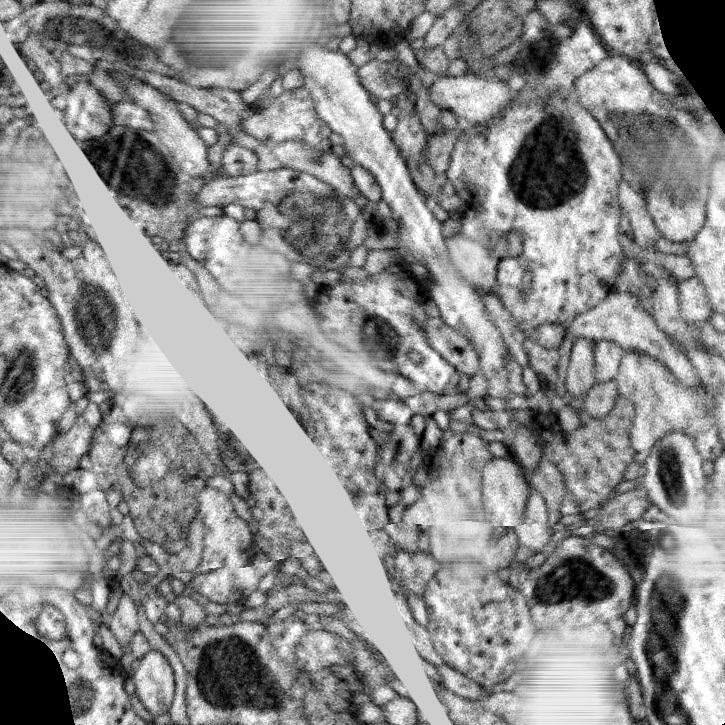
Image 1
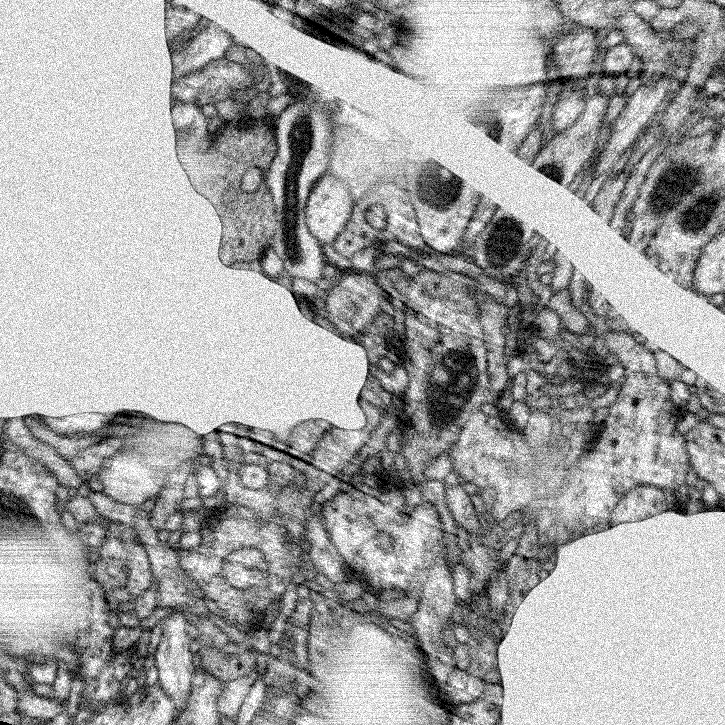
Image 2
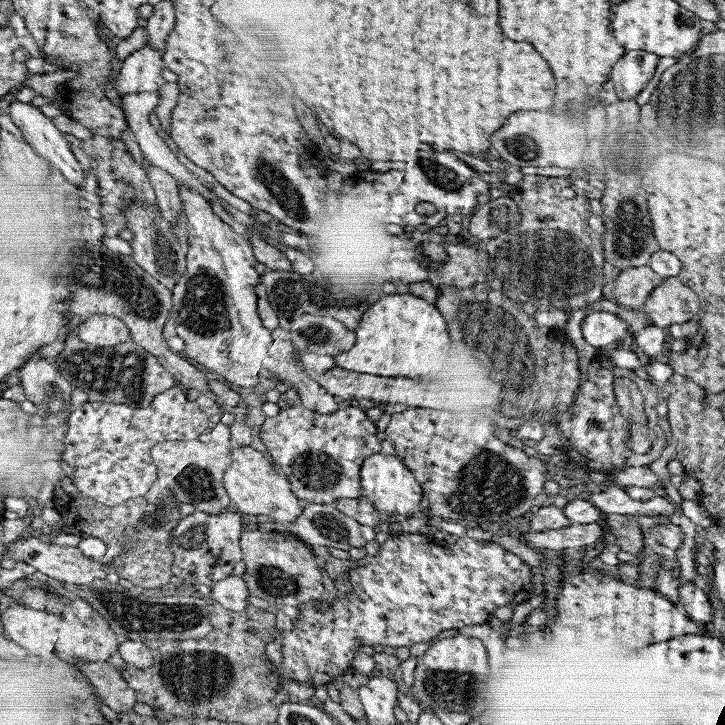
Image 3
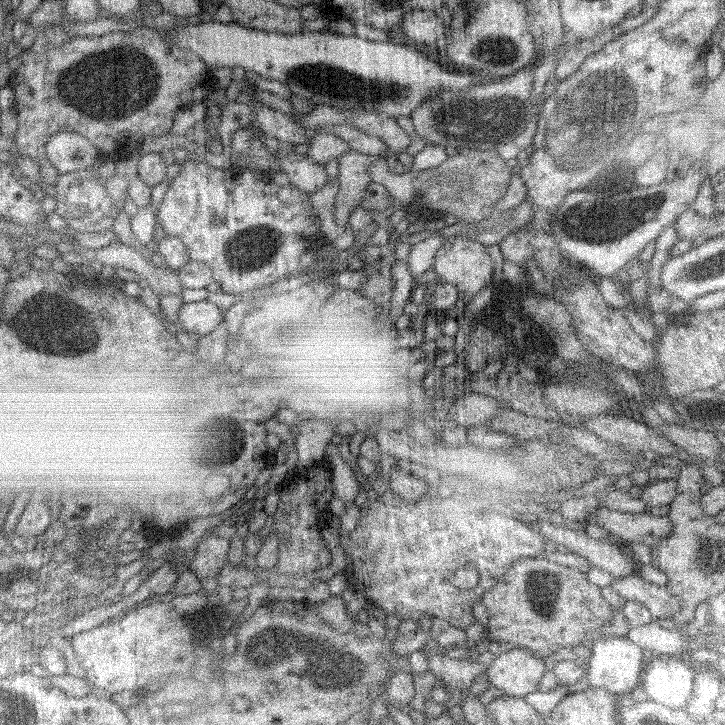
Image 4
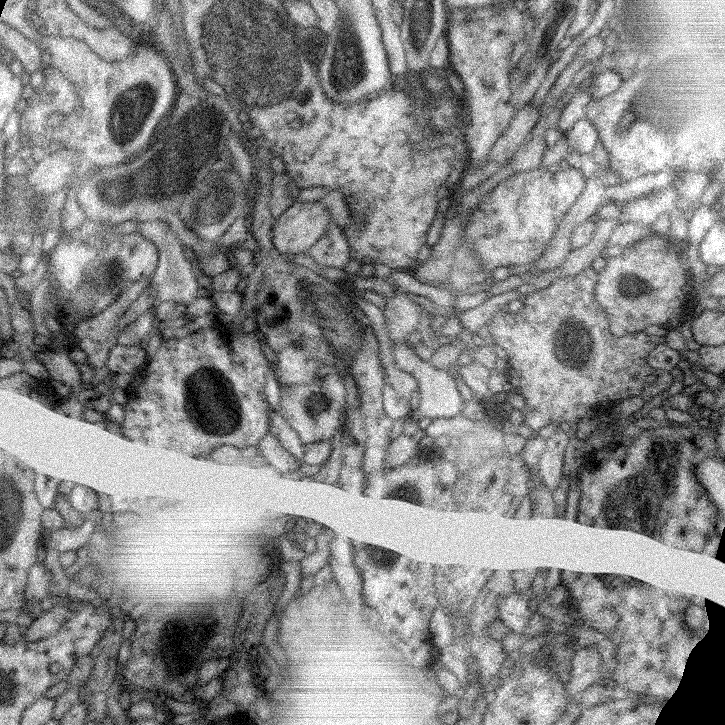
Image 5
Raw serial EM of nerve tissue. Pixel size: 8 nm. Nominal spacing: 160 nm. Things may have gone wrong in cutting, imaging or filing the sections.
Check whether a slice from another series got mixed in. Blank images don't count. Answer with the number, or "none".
3

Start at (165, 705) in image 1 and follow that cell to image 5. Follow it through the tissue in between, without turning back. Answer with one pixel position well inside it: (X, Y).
(716, 328)

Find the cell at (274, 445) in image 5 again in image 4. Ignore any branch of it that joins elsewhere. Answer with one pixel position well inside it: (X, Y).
(212, 347)

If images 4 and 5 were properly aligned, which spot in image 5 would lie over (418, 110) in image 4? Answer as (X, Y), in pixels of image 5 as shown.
(149, 201)

